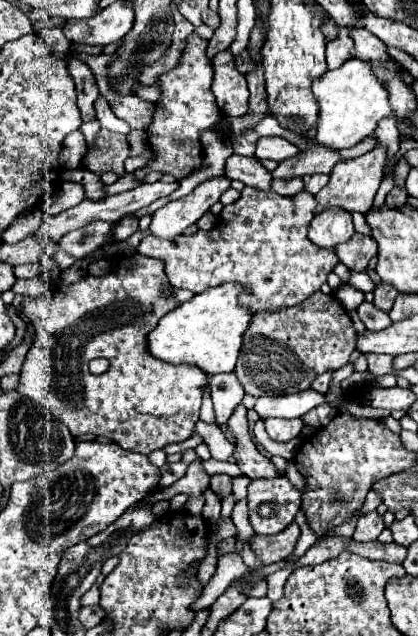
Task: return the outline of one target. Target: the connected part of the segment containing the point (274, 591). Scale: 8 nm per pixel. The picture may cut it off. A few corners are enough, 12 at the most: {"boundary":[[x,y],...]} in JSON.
{"boundary":[[277,571],[267,577],[267,597],[273,603],[283,597],[283,585],[293,573]]}

